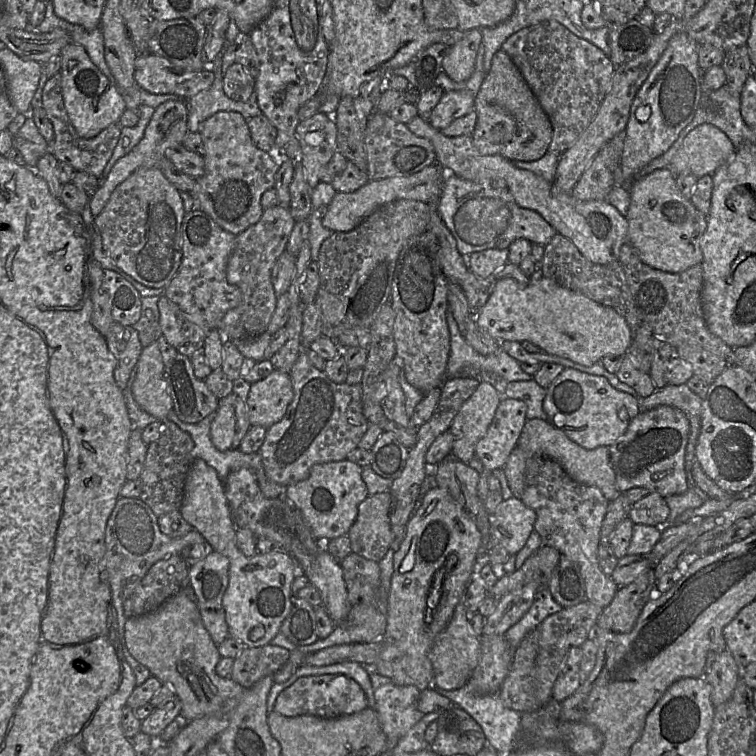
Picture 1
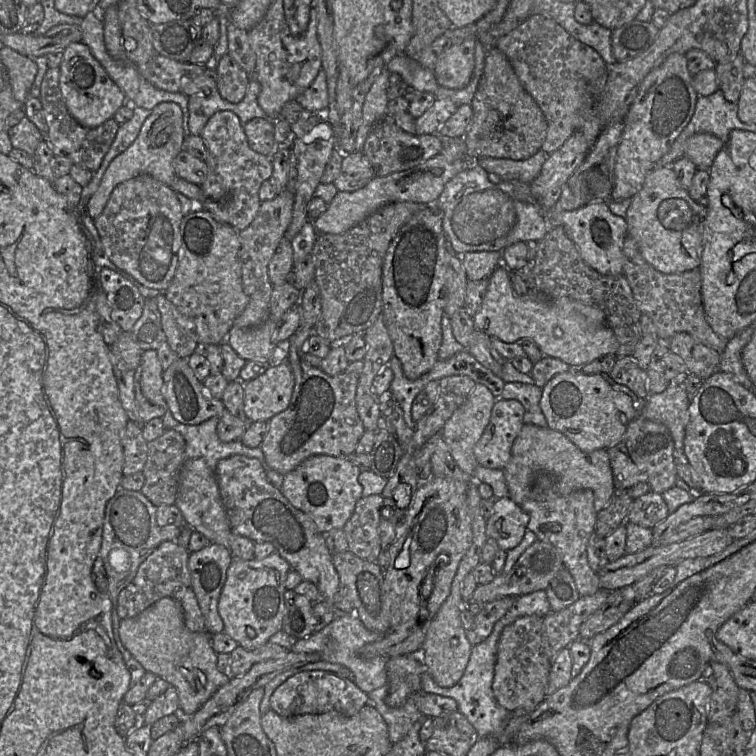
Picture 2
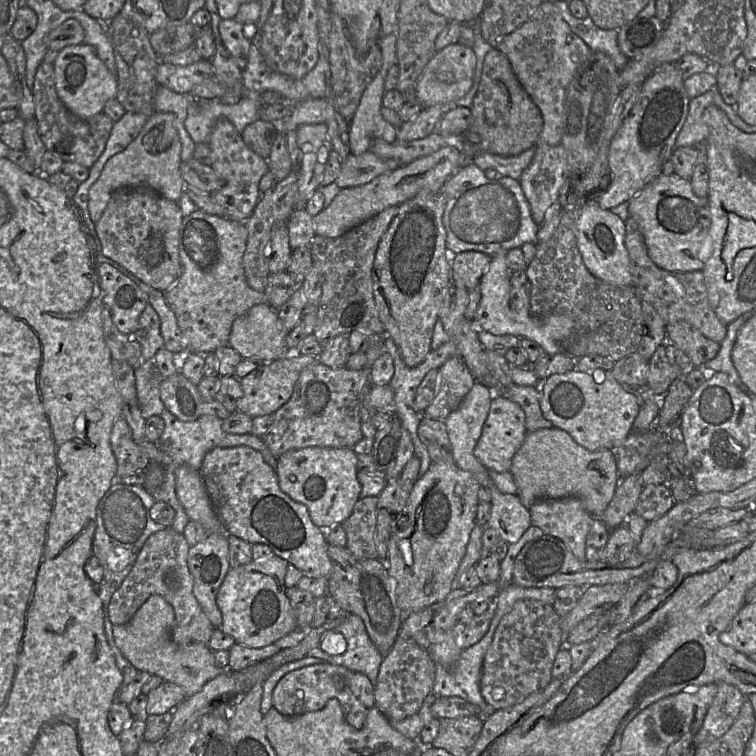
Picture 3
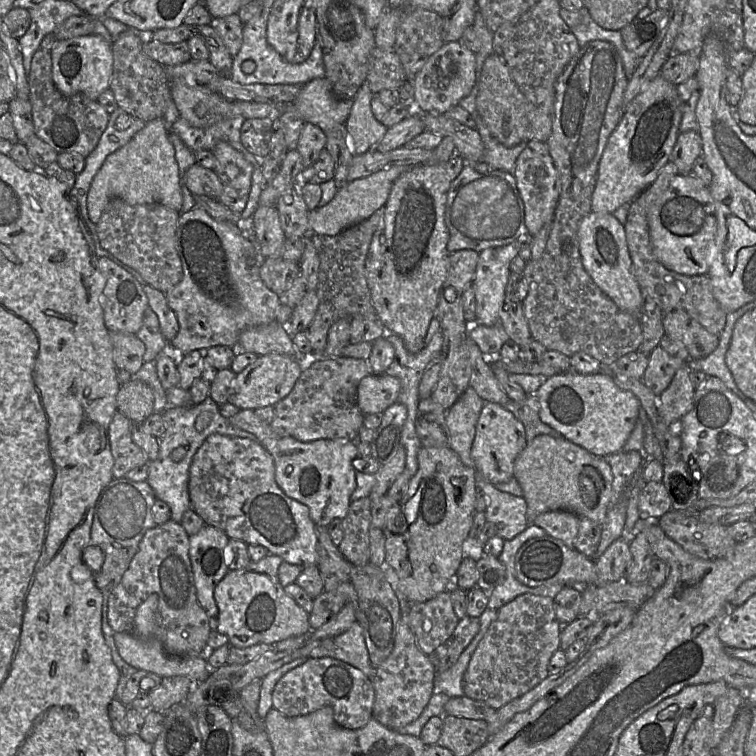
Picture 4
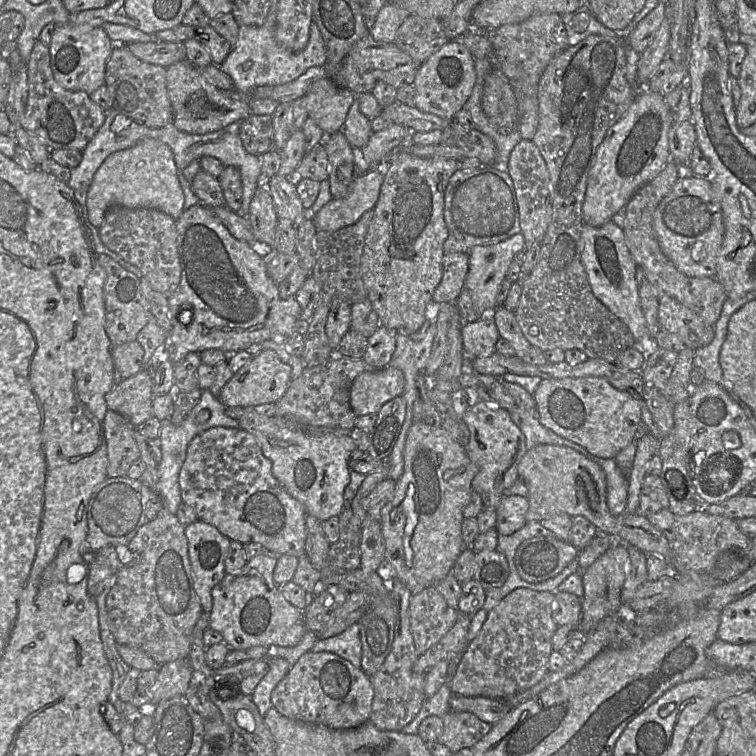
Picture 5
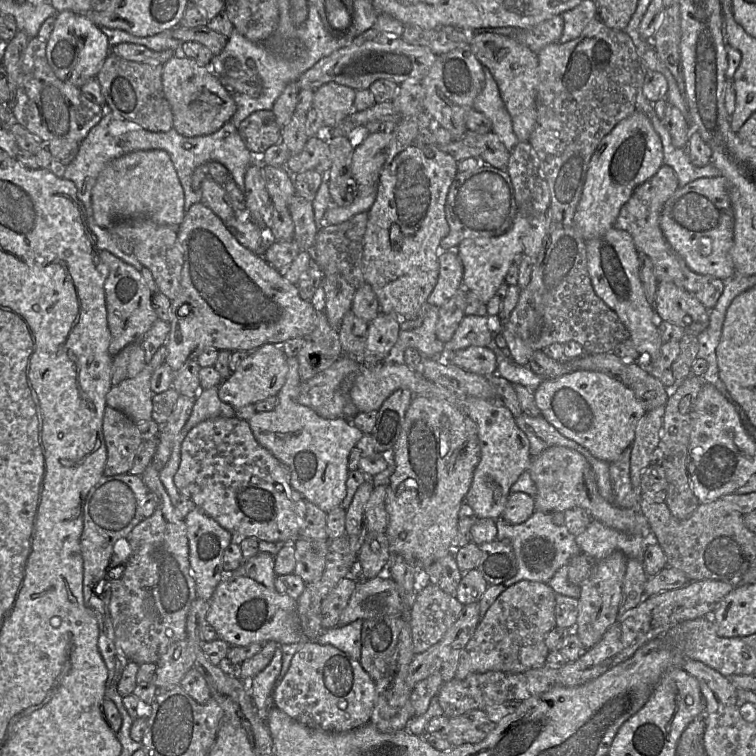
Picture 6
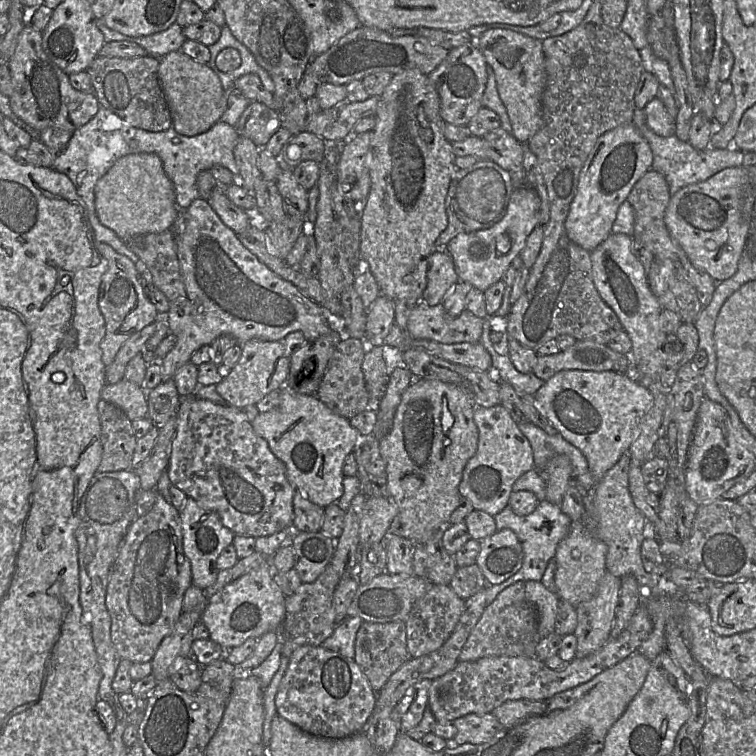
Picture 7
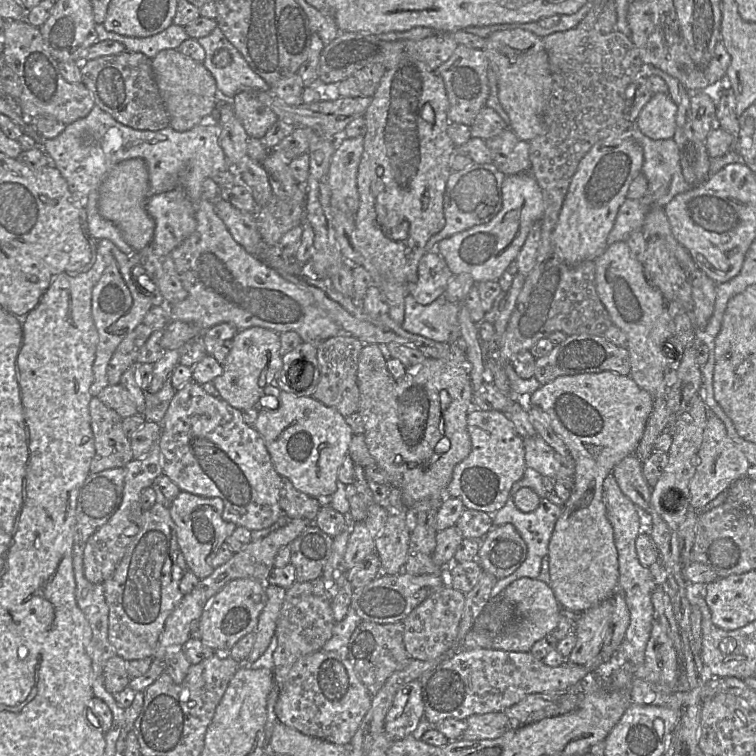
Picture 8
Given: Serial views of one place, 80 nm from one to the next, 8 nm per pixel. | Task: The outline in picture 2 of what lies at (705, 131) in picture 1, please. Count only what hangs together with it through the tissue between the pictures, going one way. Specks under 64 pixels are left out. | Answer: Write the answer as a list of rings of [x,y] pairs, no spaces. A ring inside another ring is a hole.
[[[698,133],[691,136],[684,148],[684,155],[697,167],[697,170],[709,170],[724,143],[710,133]]]

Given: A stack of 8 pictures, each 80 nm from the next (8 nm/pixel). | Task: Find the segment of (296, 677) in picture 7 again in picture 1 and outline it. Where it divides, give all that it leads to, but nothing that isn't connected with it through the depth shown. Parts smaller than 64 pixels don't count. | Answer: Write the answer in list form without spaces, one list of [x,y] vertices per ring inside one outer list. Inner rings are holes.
[[[324,674],[298,678],[278,695],[274,711],[285,717],[309,715],[333,719],[354,714],[366,707],[366,695],[357,682],[342,674]]]

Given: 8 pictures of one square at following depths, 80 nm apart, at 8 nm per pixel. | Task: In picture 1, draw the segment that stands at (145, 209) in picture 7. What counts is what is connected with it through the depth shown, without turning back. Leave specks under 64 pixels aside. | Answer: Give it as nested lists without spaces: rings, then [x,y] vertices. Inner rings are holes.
[[[170,100],[160,104],[149,121],[142,140],[125,156],[120,158],[111,169],[102,186],[92,195],[90,208],[96,218],[109,201],[111,194],[124,180],[140,167],[158,167],[159,161],[166,158],[168,149],[182,145],[187,129],[187,105],[186,100]]]

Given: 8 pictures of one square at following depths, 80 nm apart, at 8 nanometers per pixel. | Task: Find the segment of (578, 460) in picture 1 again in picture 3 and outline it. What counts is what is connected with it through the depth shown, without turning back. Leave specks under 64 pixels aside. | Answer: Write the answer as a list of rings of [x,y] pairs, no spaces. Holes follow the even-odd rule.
[[[554,427],[527,433],[522,446],[512,459],[509,472],[517,486],[517,496],[526,509],[529,510],[540,499],[576,497],[595,519],[601,518],[620,483],[615,457],[611,450],[588,451],[577,444],[566,431]]]

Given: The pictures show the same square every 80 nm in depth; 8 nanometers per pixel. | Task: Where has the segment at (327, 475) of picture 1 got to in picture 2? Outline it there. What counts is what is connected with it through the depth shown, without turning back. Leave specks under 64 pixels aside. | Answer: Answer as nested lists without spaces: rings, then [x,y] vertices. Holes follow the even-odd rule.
[[[311,456],[296,469],[284,475],[281,493],[297,509],[307,514],[319,532],[343,529],[351,518],[363,488],[358,481],[361,470],[345,457]]]

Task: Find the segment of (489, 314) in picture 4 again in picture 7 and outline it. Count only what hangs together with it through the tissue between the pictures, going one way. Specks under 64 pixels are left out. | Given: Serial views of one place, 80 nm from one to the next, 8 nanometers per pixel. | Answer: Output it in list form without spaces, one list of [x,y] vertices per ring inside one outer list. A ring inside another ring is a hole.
[[[514,188],[509,199],[505,216],[488,229],[461,233],[451,239],[445,247],[454,262],[459,281],[467,282],[484,292],[501,281],[514,258],[520,255],[527,237],[539,222],[540,198],[530,188]]]

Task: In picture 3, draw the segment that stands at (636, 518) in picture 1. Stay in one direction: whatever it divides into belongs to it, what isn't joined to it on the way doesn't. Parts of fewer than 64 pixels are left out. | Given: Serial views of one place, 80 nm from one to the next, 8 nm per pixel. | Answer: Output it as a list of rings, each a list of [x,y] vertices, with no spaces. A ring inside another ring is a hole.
[[[667,484],[649,485],[642,489],[634,513],[650,523],[664,516],[674,504]]]

